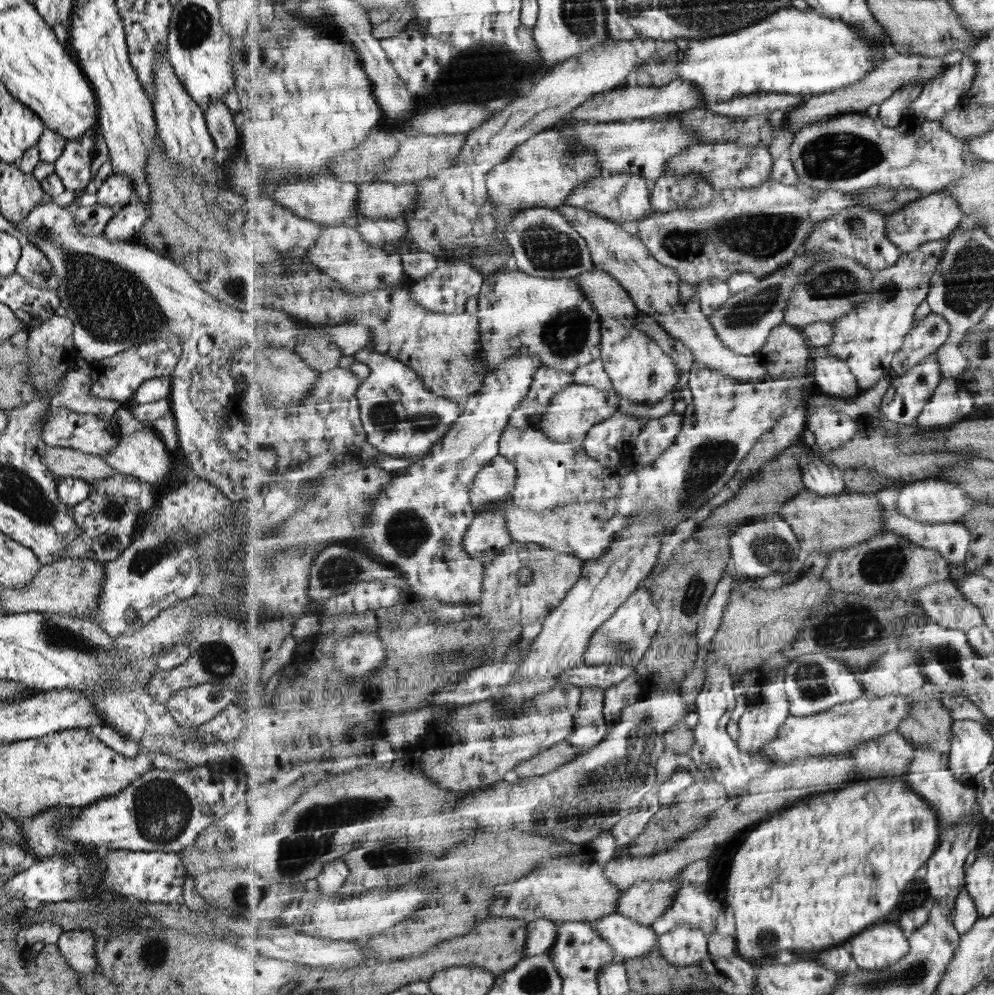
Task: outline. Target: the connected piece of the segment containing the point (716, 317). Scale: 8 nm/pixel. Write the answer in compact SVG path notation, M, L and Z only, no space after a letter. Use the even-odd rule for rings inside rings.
M797 254L792 258L792 262L787 263L781 270L761 278L747 291L733 295L709 318L725 346L739 355L758 356L768 341L771 331L776 326L786 323L785 311L788 310L789 299L793 297L801 277L819 261L820 258L817 255Z

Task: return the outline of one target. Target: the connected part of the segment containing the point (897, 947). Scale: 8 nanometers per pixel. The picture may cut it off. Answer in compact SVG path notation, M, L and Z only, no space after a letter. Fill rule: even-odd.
M881 924L864 930L849 940L854 965L867 970L884 970L909 954L912 945L905 932L893 924Z

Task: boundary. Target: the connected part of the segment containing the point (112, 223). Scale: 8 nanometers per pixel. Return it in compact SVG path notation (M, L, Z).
M148 200L128 202L124 207L115 210L114 215L103 228L103 236L114 242L131 241L147 218L149 218Z

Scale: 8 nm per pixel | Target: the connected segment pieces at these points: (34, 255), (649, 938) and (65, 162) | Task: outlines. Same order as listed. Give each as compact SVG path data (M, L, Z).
M35 245L21 248L14 272L35 289L56 291L59 287L58 276L53 272L50 262Z
M623 914L607 915L591 922L614 947L619 957L633 959L647 954L660 941L652 925L642 925Z
M96 124L81 136L67 141L55 162L54 174L62 182L65 191L83 191L91 179L90 164L94 156Z

